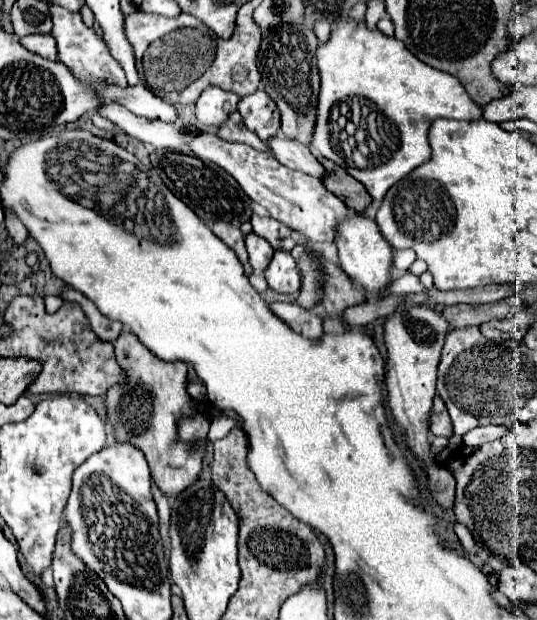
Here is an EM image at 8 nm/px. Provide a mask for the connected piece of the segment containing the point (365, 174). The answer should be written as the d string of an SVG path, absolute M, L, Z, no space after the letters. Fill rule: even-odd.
M338 19L336 29L332 31L328 43L318 47L318 69L320 69L320 101L318 101L318 125L314 129L312 147L318 149L326 159L334 161L338 167L344 167L348 175L358 179L366 191L372 195L374 205L382 203L386 191L414 171L418 165L430 159L430 145L428 145L428 129L434 119L466 119L478 121L482 117L482 107L476 105L458 77L434 69L422 61L418 61L398 39L382 35L378 29L370 31L362 23L354 23L352 19ZM358 97L358 107L368 107L368 129L366 141L362 145L356 143L352 129L346 129L344 111L348 109L348 99Z

